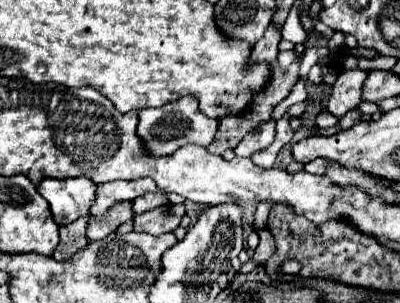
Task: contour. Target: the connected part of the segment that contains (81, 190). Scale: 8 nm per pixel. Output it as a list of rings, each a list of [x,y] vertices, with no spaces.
[[[45,178],[45,182],[41,182],[37,190],[49,202],[51,214],[59,226],[67,226],[81,216],[89,216],[89,208],[95,204],[97,198],[97,184],[89,178],[65,178],[63,182],[55,178]]]

